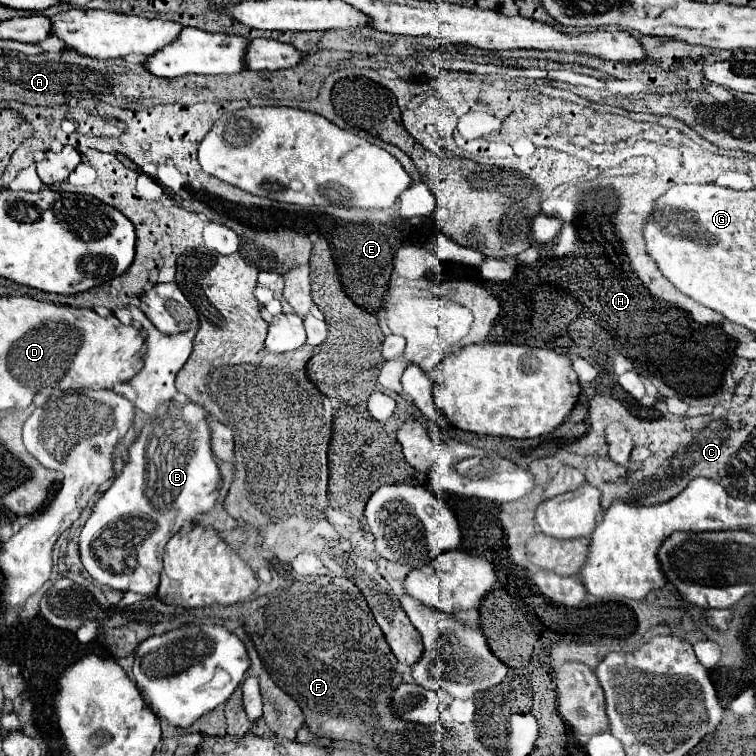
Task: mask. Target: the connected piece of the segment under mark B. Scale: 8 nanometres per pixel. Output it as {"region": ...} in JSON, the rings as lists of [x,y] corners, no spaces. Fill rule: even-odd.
{"region":[[[163,402],[159,406],[159,412],[155,414],[155,418],[151,418],[147,422],[147,426],[141,430],[139,438],[131,444],[129,448],[129,462],[125,464],[125,468],[115,476],[111,488],[97,500],[97,504],[93,506],[93,512],[87,520],[87,524],[83,526],[81,530],[81,536],[79,536],[79,554],[81,554],[81,562],[85,566],[85,570],[89,572],[89,576],[93,580],[97,580],[99,584],[103,586],[109,586],[113,590],[119,590],[119,592],[135,592],[135,594],[145,594],[145,596],[153,596],[157,592],[157,586],[159,586],[159,574],[163,570],[163,548],[167,544],[167,540],[185,524],[185,522],[191,522],[195,520],[197,514],[203,514],[203,512],[209,512],[217,500],[217,484],[221,480],[221,474],[217,470],[217,464],[215,464],[215,458],[211,454],[211,448],[209,448],[209,428],[207,428],[207,418],[209,414],[197,406],[197,404],[187,404],[187,406],[177,406],[177,412],[173,412],[173,402]]]}

